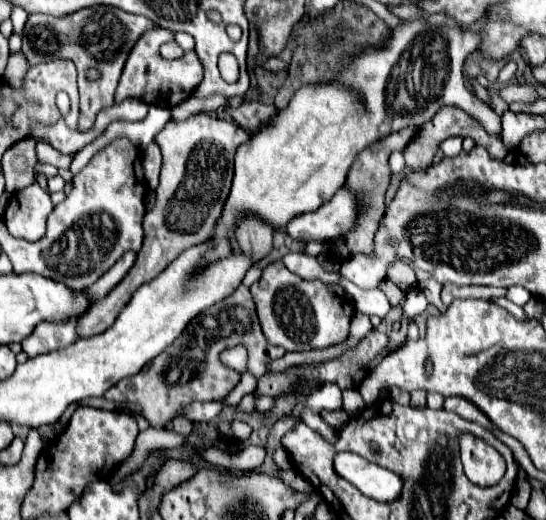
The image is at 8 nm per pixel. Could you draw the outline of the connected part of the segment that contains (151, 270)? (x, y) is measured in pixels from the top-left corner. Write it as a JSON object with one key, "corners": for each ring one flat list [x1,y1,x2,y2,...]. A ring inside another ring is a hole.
{"corners":[[194,115,186,121,168,121,154,139,162,149,164,163,160,185,156,189,156,205,144,215,144,245,128,275,108,293,108,297,92,305,84,317,80,317,78,337,92,337,106,331,140,285,158,277,164,267,172,263,184,249,204,243,208,237,212,237,214,225,222,213,232,185,236,149,248,143,250,135,234,121]]}

